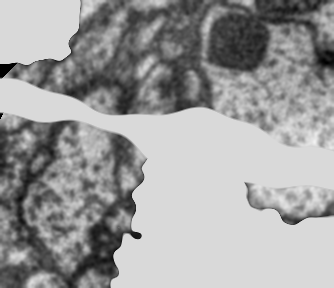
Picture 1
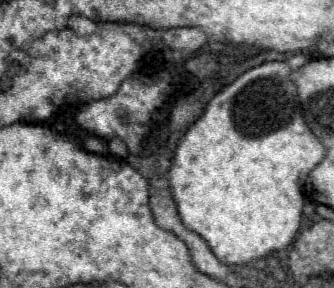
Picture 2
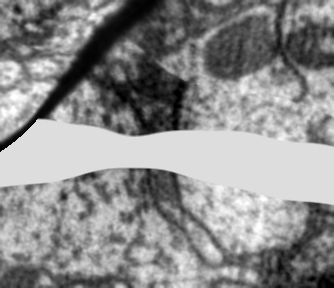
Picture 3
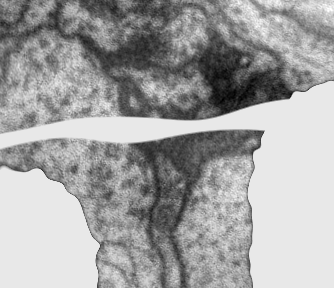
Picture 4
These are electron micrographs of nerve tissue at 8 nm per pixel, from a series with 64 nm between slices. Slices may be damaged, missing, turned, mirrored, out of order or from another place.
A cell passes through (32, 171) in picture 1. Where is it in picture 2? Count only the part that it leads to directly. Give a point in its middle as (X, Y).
(80, 25)

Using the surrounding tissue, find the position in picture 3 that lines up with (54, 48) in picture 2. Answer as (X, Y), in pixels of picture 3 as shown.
(64, 17)

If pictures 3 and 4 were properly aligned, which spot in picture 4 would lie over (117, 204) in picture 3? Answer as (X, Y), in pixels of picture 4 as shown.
(115, 211)

